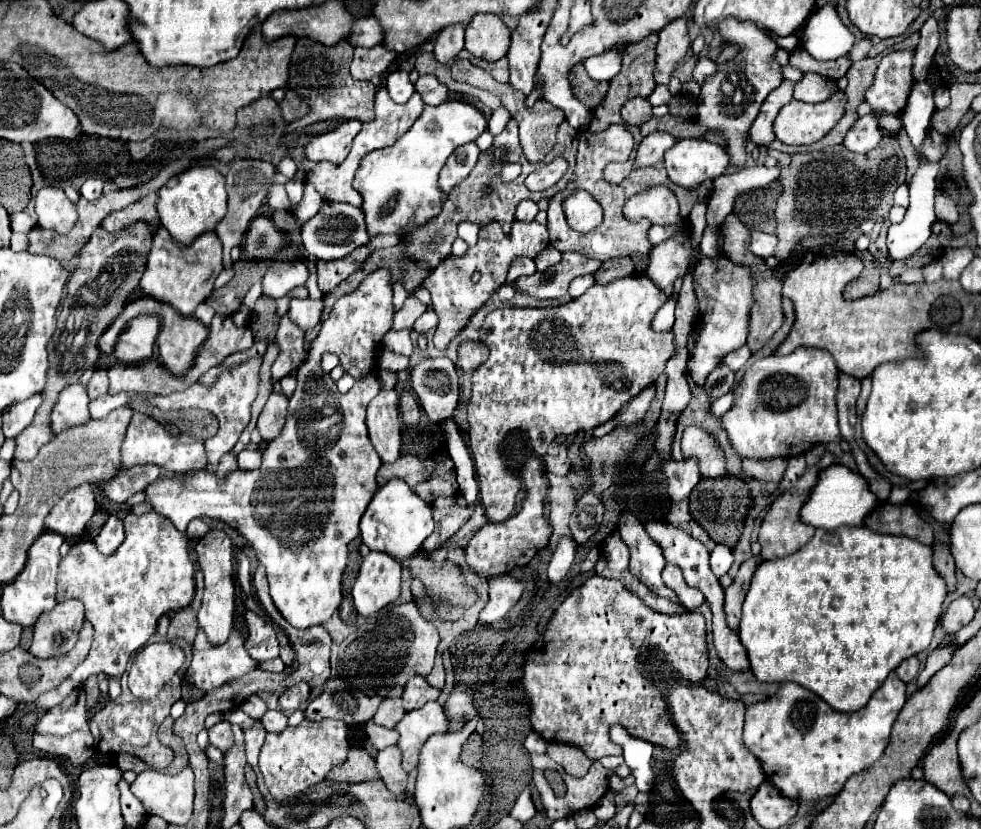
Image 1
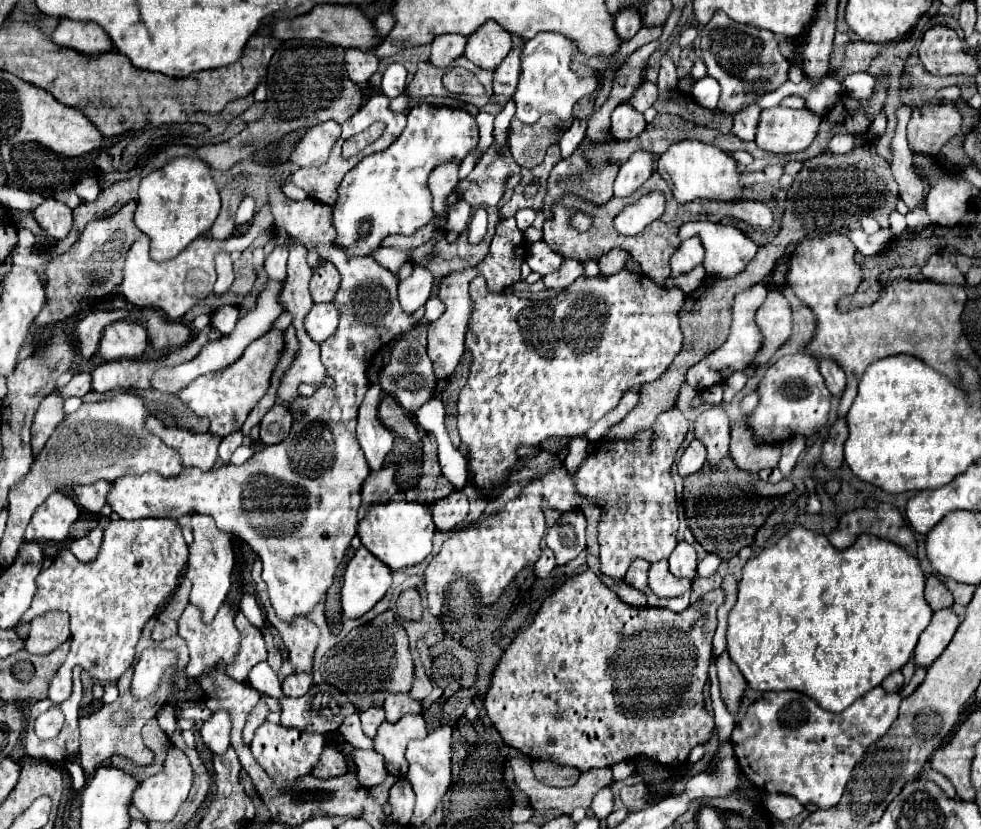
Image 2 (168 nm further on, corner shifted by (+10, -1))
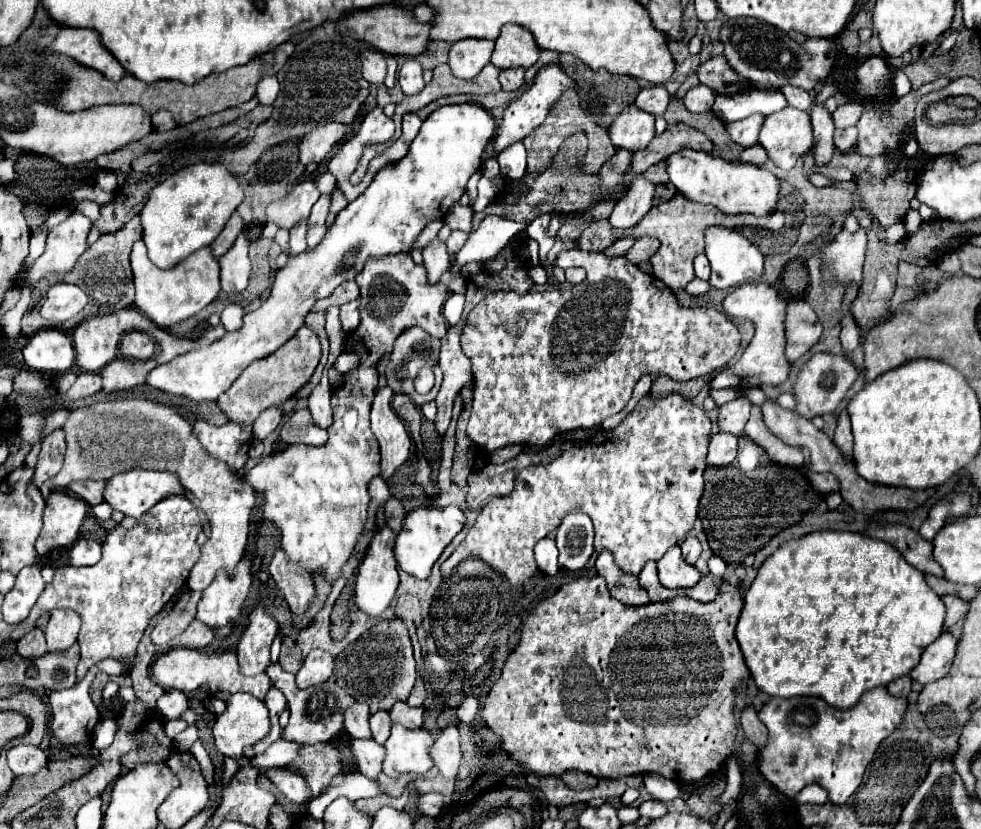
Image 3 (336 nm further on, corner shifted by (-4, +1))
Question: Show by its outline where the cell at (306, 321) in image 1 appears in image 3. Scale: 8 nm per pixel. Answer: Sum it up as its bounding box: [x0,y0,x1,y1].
[339,300,359,332]

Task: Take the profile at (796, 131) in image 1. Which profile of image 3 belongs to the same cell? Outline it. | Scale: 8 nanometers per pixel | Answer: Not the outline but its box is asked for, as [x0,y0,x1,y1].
[759,106,813,170]

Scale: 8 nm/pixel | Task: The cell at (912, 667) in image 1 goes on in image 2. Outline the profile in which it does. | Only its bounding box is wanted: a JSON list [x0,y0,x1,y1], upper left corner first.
[881,672,903,692]

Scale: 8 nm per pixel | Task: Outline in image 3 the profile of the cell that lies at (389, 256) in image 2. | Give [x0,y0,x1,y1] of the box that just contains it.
[413,220,443,250]

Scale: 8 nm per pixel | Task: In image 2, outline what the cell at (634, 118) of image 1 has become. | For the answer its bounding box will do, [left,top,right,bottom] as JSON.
[611,104,647,140]

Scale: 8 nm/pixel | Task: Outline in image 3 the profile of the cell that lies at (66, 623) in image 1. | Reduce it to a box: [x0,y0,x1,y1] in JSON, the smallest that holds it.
[45,610,81,652]

